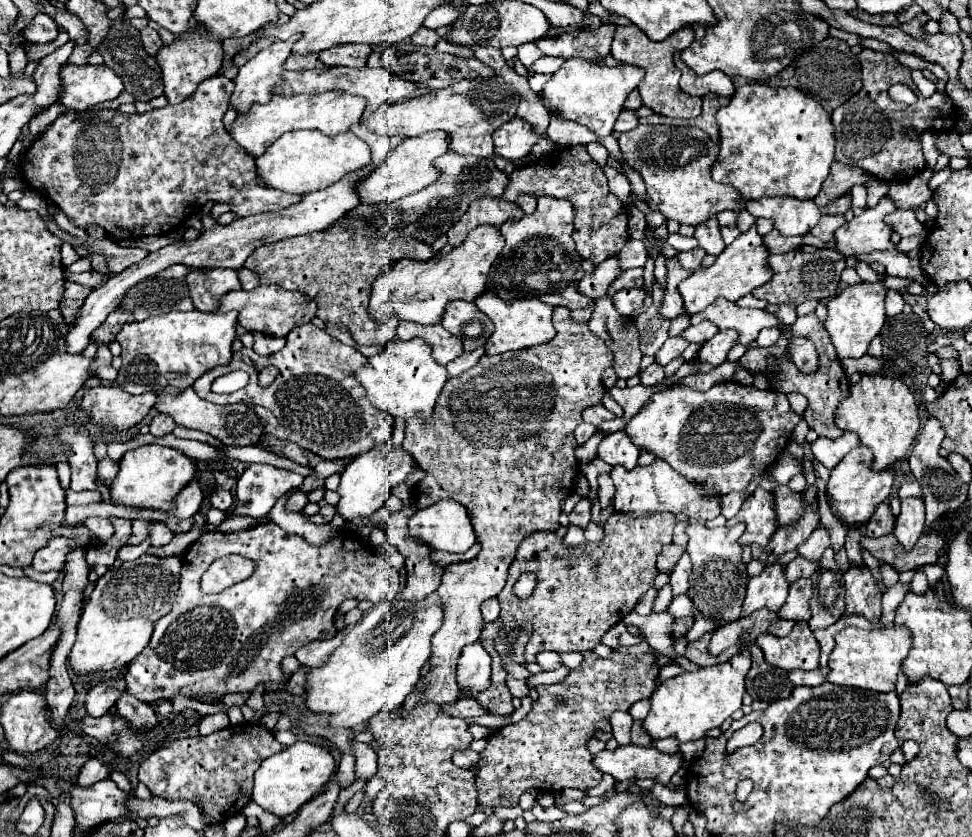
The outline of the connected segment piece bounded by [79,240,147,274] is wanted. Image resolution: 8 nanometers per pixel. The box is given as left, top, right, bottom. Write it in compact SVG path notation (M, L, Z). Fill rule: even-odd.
M93 240L91 244L83 244L79 254L85 254L87 250L93 250L97 254L105 254L107 270L113 274L129 268L131 264L141 262L147 256L147 252L141 248L123 248L123 246L115 244L113 240Z

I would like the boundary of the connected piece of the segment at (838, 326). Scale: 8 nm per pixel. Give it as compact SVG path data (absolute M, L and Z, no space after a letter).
M861 282L847 286L841 294L827 300L827 320L825 330L831 336L831 342L837 350L839 358L859 358L867 354L867 348L871 340L879 334L879 330L885 324L885 296L887 286L883 282Z

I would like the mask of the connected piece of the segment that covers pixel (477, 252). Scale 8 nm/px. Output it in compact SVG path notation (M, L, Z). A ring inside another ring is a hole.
M477 226L473 232L469 232L469 236L465 238L465 242L457 248L453 248L449 254L437 254L431 260L423 262L423 260L407 260L401 258L397 260L397 264L389 270L383 272L371 290L371 300L369 300L369 312L377 322L385 322L391 314L397 314L401 320L409 320L409 322L421 322L421 324L439 324L441 322L441 314L443 308L449 300L467 300L473 302L479 294L485 292L485 282L491 270L491 264L495 262L497 254L503 248L503 236L499 232L499 228L493 226Z

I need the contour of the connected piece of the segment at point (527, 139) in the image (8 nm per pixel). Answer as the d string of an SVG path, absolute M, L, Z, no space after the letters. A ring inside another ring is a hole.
M515 118L511 122L501 124L493 132L493 142L495 142L495 156L517 162L531 152L531 146L537 142L537 136L529 130L525 122Z

